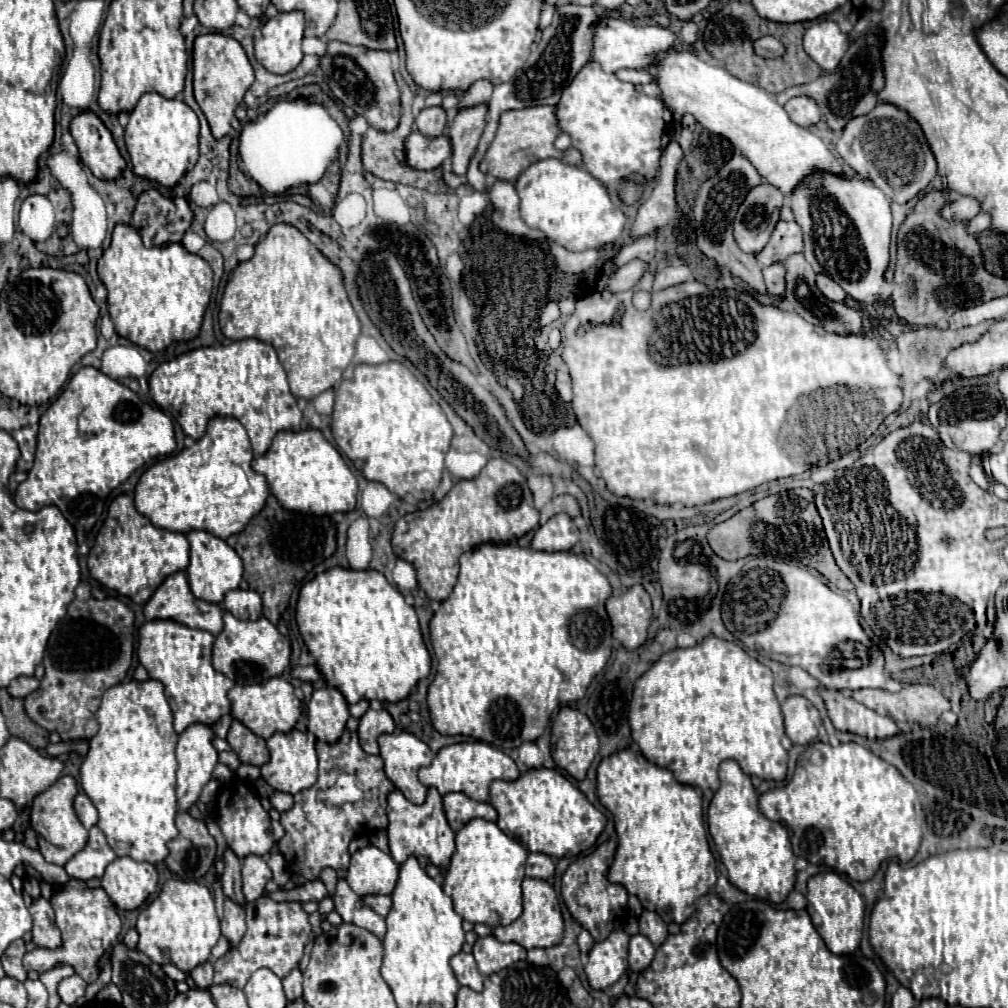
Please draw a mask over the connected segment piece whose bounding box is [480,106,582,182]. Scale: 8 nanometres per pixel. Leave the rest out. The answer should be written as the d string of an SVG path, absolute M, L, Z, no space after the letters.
M532 106L522 110L508 110L500 116L500 124L496 130L494 140L490 142L484 158L480 160L480 172L492 174L498 180L514 182L522 170L526 170L532 162L542 158L560 158L568 164L582 166L582 156L578 150L570 148L568 152L560 152L554 148L554 138L560 134L558 120L556 120L556 108L554 106Z

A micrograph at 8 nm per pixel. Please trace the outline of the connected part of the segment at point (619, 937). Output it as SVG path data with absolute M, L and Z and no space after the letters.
M622 930L612 932L604 942L594 944L590 950L590 960L584 966L588 984L594 990L608 990L618 982L628 970L628 942L630 936Z

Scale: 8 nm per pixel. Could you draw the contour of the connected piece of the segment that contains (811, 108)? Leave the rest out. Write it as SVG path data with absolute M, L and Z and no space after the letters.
M796 96L796 98L790 98L786 104L784 104L790 120L802 128L808 128L808 126L814 126L820 122L822 114L820 114L820 108L816 106L816 102L812 98L806 98L806 96Z

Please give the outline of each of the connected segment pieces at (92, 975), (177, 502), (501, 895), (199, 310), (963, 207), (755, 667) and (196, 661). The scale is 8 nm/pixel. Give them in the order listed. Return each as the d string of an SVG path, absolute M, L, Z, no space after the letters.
M70 880L64 884L54 896L52 896L52 908L56 912L56 924L62 932L62 948L58 950L44 950L36 948L32 952L26 952L24 956L24 968L26 970L36 970L36 972L46 972L54 968L58 962L70 964L76 968L76 974L80 974L86 982L96 982L98 980L98 968L96 962L104 956L106 950L114 946L120 934L120 918L116 914L114 904L108 900L106 892L102 888L88 890L84 882L80 880Z
M212 418L206 434L190 448L150 466L136 484L136 510L156 528L186 534L190 530L214 532L226 540L242 532L262 510L268 498L266 478L250 468L254 458L248 434L236 418Z
M482 818L470 820L462 830L456 832L456 852L452 856L450 868L444 878L444 892L452 898L454 910L458 916L472 924L488 924L496 928L500 924L512 924L522 914L522 880L524 880L524 866L526 866L528 850L516 842L514 838L506 836L494 822L486 822Z
M118 224L110 248L98 260L98 276L108 290L108 310L118 336L150 352L198 336L212 294L212 268L182 244L144 248L132 226Z
M962 196L962 198L956 198L952 200L950 204L946 204L944 208L944 216L948 220L970 220L978 214L978 202L974 198L968 198L968 196Z
M708 636L702 644L696 644L694 648L676 648L676 650L664 654L634 684L634 694L632 694L630 712L628 712L628 722L630 722L630 728L632 728L632 740L640 746L642 754L646 756L646 760L650 760L652 764L658 764L660 768L670 768L670 772L674 772L674 776L678 776L678 780L682 780L682 784L690 784L690 786L700 788L700 790L714 790L714 792L718 790L716 772L718 772L718 764L724 762L724 760L736 760L740 764L742 772L748 774L748 776L758 776L760 780L776 780L776 782L782 782L786 778L786 762L788 762L788 752L792 748L792 742L785 734L780 704L776 700L773 689L774 676L768 667L773 666L777 671L784 671L784 665L781 667L778 662L774 665L771 660L768 660L766 657L760 655L756 658L751 656L739 640L738 644L734 644L734 642L726 642L722 638L716 638L716 636Z
M152 620L138 632L138 660L152 680L164 684L176 734L182 734L190 724L214 726L220 716L230 714L228 692L234 682L212 668L212 644L210 632L192 630L174 620Z

